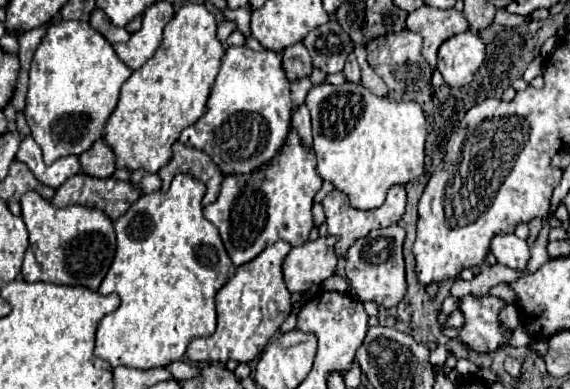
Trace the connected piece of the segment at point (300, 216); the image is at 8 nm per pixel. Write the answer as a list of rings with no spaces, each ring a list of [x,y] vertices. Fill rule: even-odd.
[[[292,128],[278,156],[270,162],[262,164],[252,174],[228,174],[218,200],[204,208],[204,216],[220,230],[232,262],[242,266],[276,240],[286,240],[292,246],[300,246],[308,240],[314,228],[312,198],[320,186],[322,176],[316,172],[316,154],[302,144],[298,130]]]

